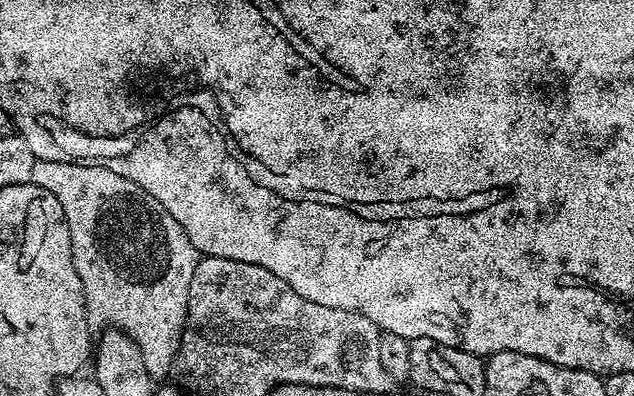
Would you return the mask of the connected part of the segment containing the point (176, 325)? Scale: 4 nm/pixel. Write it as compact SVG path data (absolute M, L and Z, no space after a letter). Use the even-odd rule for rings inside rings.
M39 160L33 169L32 182L47 188L63 208L75 272L79 272L90 315L96 321L98 318L101 322L109 322L105 324L131 336L143 356L147 372L154 379L161 380L165 373L173 370L181 330L185 327L191 276L195 276L199 257L195 244L191 244L179 220L175 220L175 216L171 216L155 196L143 192L139 184L131 184L127 176L119 176L119 172L111 172L100 164Z

